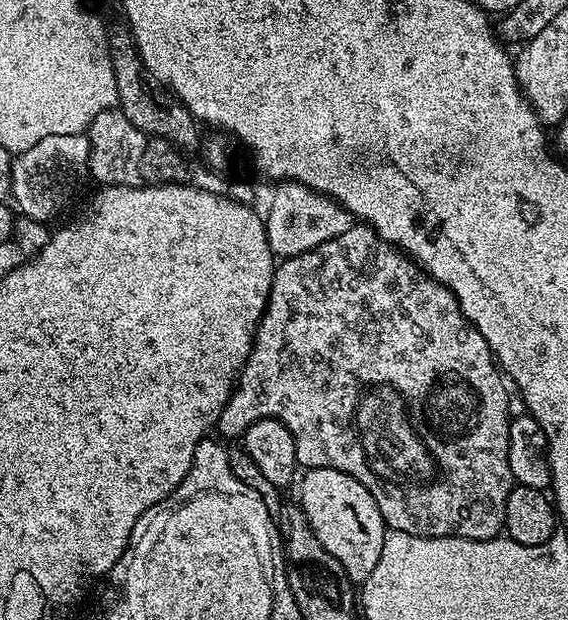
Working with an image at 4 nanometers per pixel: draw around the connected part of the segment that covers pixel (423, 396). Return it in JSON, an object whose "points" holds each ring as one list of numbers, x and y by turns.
{"points":[[359,222,353,228,346,230,345,234,340,234,337,238,331,238,328,241,322,242,315,249,311,249,300,256,284,259,276,267,275,277,271,283,271,293,267,299,267,309,264,310,259,328,255,331,255,341,251,347,249,358,243,363,243,368,239,372,235,386,231,389,231,396,227,399,225,406,221,410,217,432,220,432,220,434,218,433,220,437,235,436,235,438,239,438,242,437,249,426,253,426,259,420,280,420,293,434,296,465,303,470,332,468,333,470,341,470,353,478,357,478,357,482,361,482,361,486,365,486,365,490,369,490,369,494,373,494,373,498,383,515,384,525,390,531,404,532,410,536,460,536,466,540,493,540,503,532,505,502,509,498,513,487,511,471,509,470,509,454,507,453,509,450,509,426,511,425,512,417,510,415,507,416,506,387,508,388,508,385,505,383,504,377,501,375,500,369,497,367,496,361,491,355,490,346,485,342,485,338,481,338,481,334,476,332,467,323,466,318,463,317,462,310,459,309,458,302,455,301,454,294,448,288,444,287,443,284,437,283,431,276,424,274,419,265,404,255,400,249,393,247,392,244,386,244,380,236,376,235,372,228,367,227,366,223]]}

